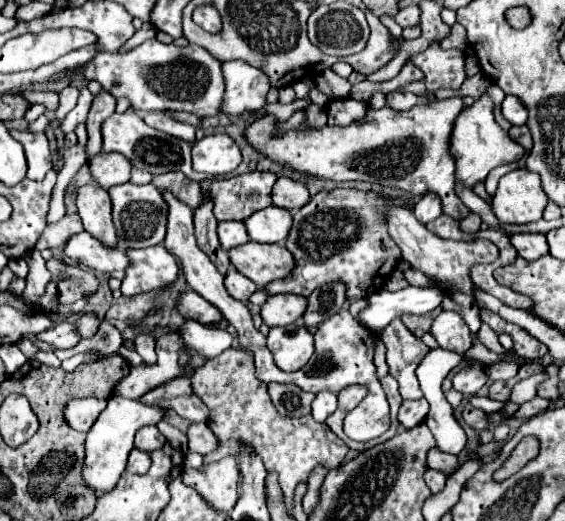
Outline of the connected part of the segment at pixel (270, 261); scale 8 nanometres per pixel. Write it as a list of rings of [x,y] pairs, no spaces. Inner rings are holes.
[[[246,242],[228,250],[230,262],[234,268],[258,284],[258,288],[266,286],[268,282],[286,278],[294,268],[294,256],[286,246],[280,244],[260,244],[260,242]]]

